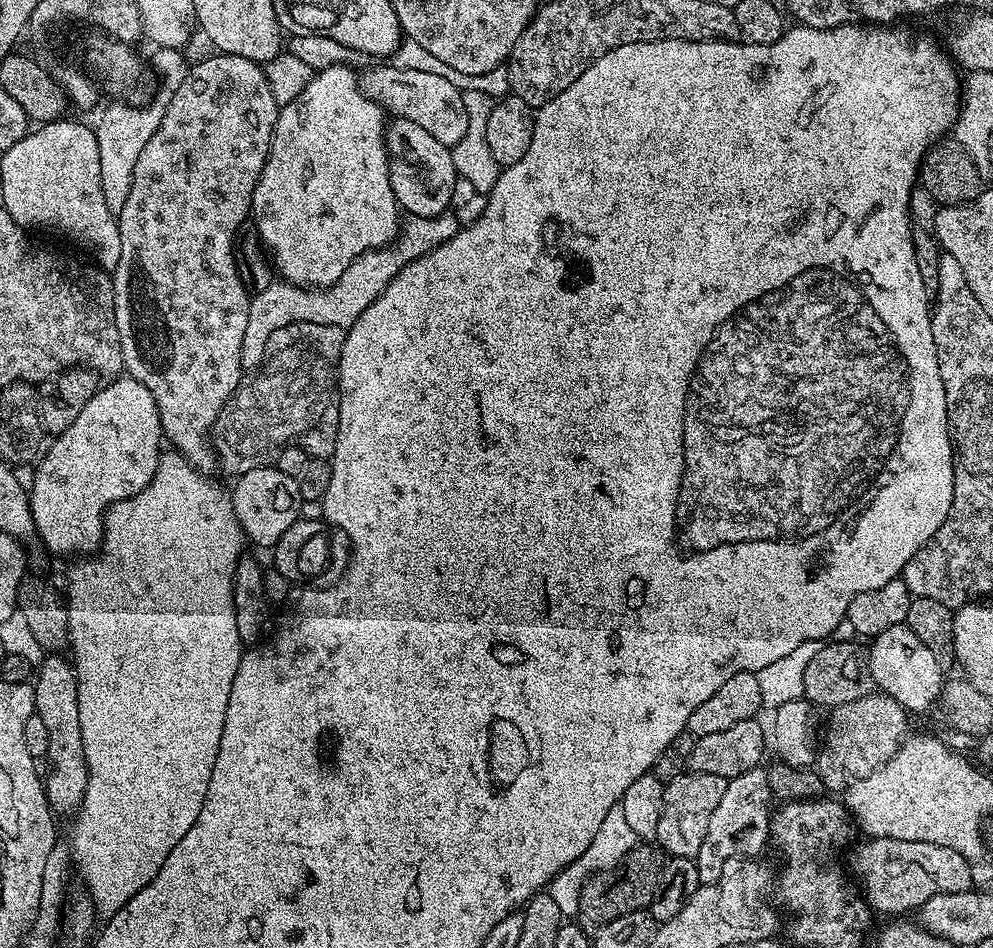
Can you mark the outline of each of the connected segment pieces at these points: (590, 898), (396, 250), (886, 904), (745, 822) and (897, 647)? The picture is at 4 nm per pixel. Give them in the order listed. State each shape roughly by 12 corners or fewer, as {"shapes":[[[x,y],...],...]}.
{"shapes":[[[640,842],[580,885],[579,919],[647,909],[665,853]],[[409,215],[323,290],[273,282],[248,302],[240,366],[294,322],[347,329],[410,262],[462,225]],[[868,838],[848,864],[875,913],[967,892],[973,865],[930,842]],[[763,767],[728,781],[694,858],[701,884],[756,858],[772,831]],[[907,623],[871,637],[873,685],[910,714],[939,701],[946,669]]]}

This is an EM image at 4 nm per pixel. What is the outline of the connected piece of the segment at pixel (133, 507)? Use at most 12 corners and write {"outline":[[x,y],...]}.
{"outline":[[175,450],[68,572],[97,917],[204,805],[232,497]]}

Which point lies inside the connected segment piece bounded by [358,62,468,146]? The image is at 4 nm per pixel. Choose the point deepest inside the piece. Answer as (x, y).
(436, 105)

